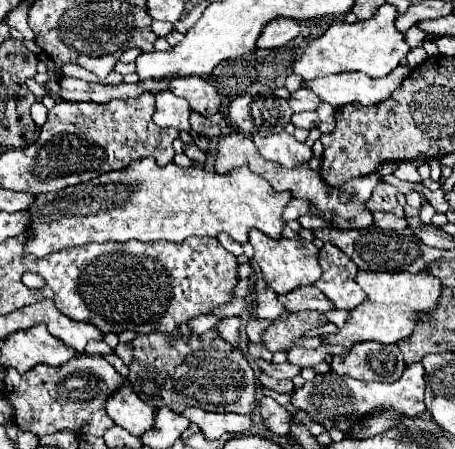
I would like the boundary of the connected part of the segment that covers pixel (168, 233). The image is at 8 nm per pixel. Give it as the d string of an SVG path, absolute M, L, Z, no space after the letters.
M140 158L132 162L128 168L108 172L104 176L98 176L96 180L82 182L78 186L54 192L54 194L40 194L36 196L36 202L30 206L32 212L32 232L34 238L28 240L26 252L44 258L48 254L60 252L64 248L82 246L88 242L126 242L126 240L168 240L168 242L184 242L190 236L218 236L220 232L226 232L236 242L244 244L248 242L248 232L252 228L258 228L266 236L280 240L282 230L286 226L286 220L282 218L282 210L292 200L290 192L276 192L272 186L248 168L234 168L232 172L218 174L218 172L206 172L196 166L180 168L174 162L160 168L156 160L152 158Z

